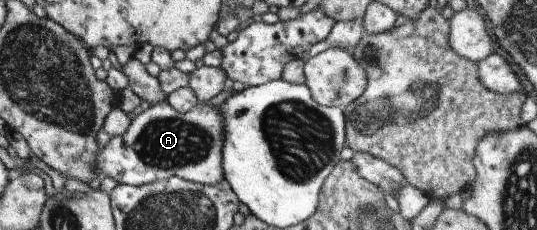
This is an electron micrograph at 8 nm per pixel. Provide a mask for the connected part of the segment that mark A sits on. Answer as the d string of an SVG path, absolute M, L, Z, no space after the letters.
M165 100L151 104L148 109L131 119L122 135L111 136L104 147L99 147L92 163L94 175L98 179L109 177L117 184L129 186L141 186L172 176L198 185L213 186L220 183L224 179L222 169L224 130L222 112L218 107L209 107L205 102L198 102L189 112L177 112Z

